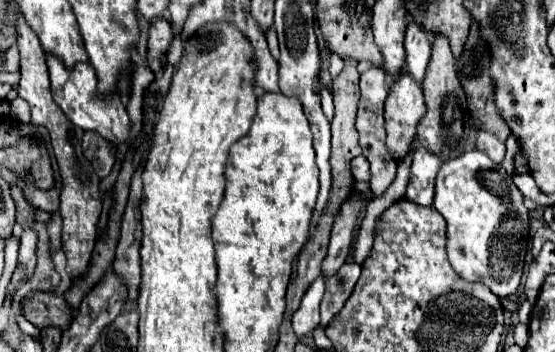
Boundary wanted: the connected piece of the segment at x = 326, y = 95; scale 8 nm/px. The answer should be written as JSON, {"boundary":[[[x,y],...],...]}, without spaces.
{"boundary":[[[318,83],[320,85],[320,97],[322,97],[322,111],[324,115],[327,117],[329,121],[331,121],[334,117],[334,105],[332,105],[332,95],[330,95],[330,91],[322,85],[322,83]]]}

